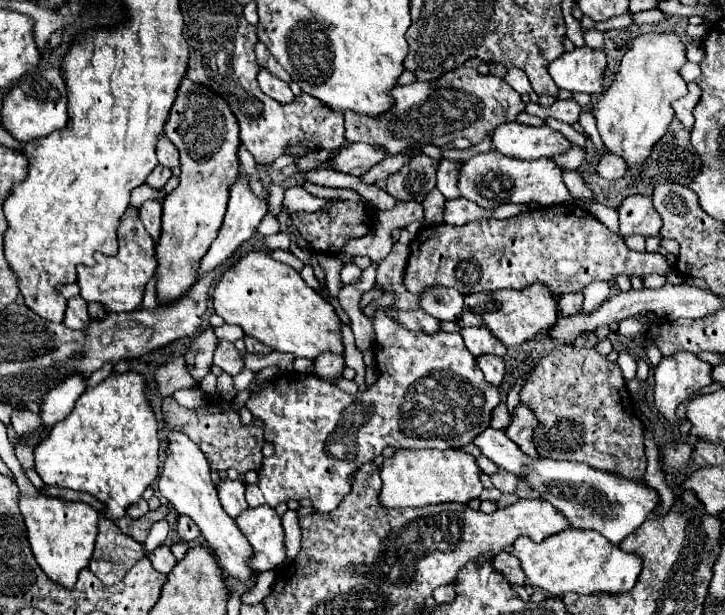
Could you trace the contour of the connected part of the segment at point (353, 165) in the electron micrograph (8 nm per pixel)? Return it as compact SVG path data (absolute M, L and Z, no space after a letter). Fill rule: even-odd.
M348 144L334 156L334 160L330 160L330 168L362 176L384 158L386 152L382 152L382 148L370 148L370 144Z

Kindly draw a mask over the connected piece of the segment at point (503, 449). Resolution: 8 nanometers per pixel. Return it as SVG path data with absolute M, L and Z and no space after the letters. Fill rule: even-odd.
M486 428L482 436L474 440L474 444L482 450L484 456L488 456L492 462L496 462L500 468L512 472L518 480L526 476L526 484L534 488L544 500L556 506L572 524L572 528L578 530L598 530L604 534L610 542L620 544L630 532L634 532L650 510L660 502L658 492L644 488L632 480L622 480L612 476L610 472L594 470L580 462L566 462L566 460L550 460L550 458L530 458L526 452L522 452L504 430Z

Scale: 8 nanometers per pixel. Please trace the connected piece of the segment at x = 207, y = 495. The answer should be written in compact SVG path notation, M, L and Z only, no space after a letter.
M170 432L168 442L170 442L168 452L172 452L172 454L166 456L162 474L158 478L160 494L172 504L172 508L178 514L190 516L196 522L196 526L202 530L202 536L206 538L208 546L214 550L224 572L230 578L236 578L240 582L254 578L256 572L250 572L250 564L246 564L246 560L250 560L250 544L246 544L246 536L242 536L236 522L224 512L224 508L218 500L218 492L210 480L210 468L208 468L206 456L182 432Z

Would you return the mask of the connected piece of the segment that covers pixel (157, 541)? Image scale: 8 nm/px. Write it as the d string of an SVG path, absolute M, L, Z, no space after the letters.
M166 518L162 520L162 526L160 526L160 524L154 524L154 526L152 526L152 530L150 530L150 534L148 534L148 538L146 538L146 542L144 542L146 554L150 554L156 546L164 544L164 540L166 540L168 532L170 532L170 526L168 526L168 520L166 520Z

